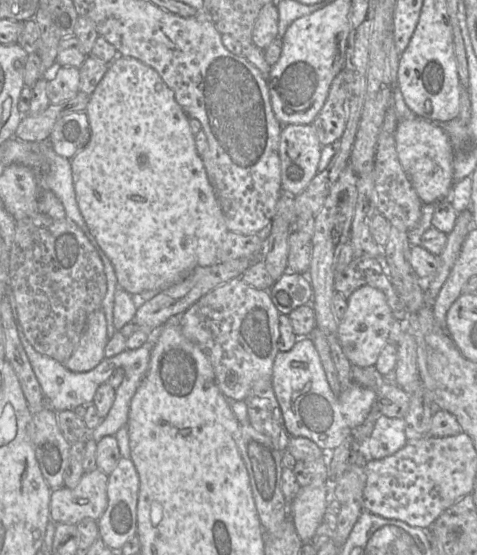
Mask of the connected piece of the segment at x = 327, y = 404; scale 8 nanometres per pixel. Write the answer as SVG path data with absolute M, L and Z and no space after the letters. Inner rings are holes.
M298 336L289 351L278 351L273 363L272 386L288 434L313 441L324 454L332 454L351 435L353 429L365 421L377 399L374 389L354 382L340 395L335 395L329 387L320 356L309 336Z

